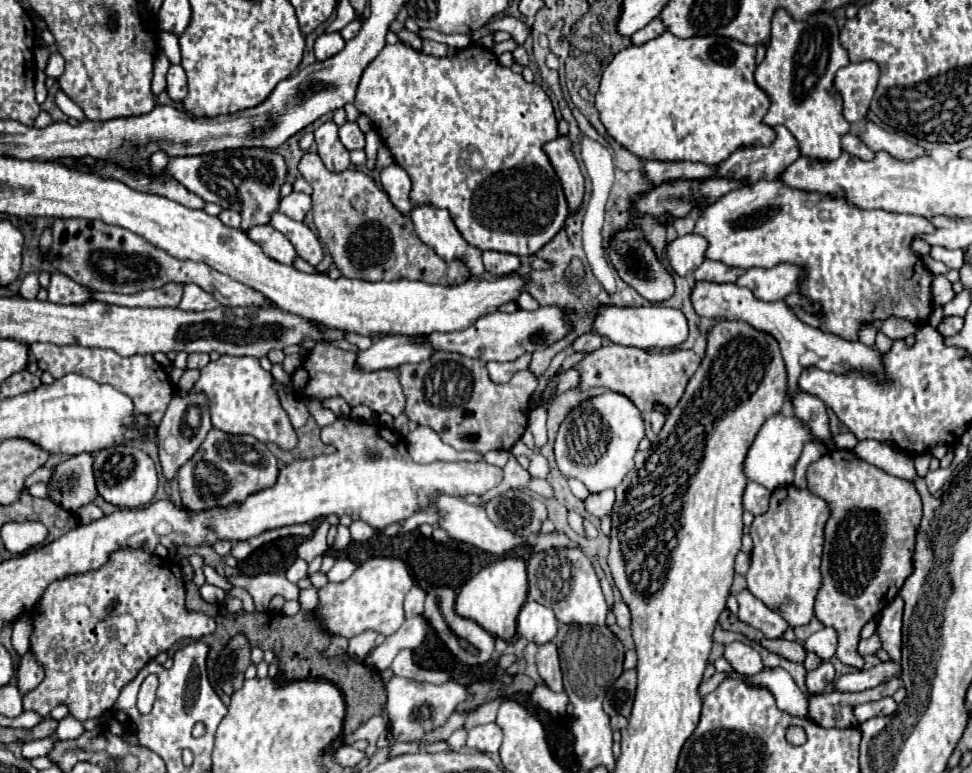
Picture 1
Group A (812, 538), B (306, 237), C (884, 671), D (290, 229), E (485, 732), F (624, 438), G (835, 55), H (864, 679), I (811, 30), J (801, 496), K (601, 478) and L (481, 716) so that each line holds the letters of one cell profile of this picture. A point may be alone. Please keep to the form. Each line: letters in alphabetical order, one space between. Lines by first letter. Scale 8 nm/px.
A J
B D
C H
E
F K
G I
L

